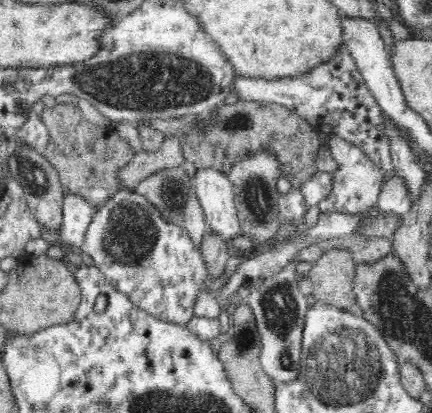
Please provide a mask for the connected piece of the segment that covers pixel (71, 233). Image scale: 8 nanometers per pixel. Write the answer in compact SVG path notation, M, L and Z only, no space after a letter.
M66 196L63 201L62 227L58 231L41 229L41 238L49 243L60 241L65 252L79 254L79 247L83 244L86 231L94 218L96 209L79 196Z

